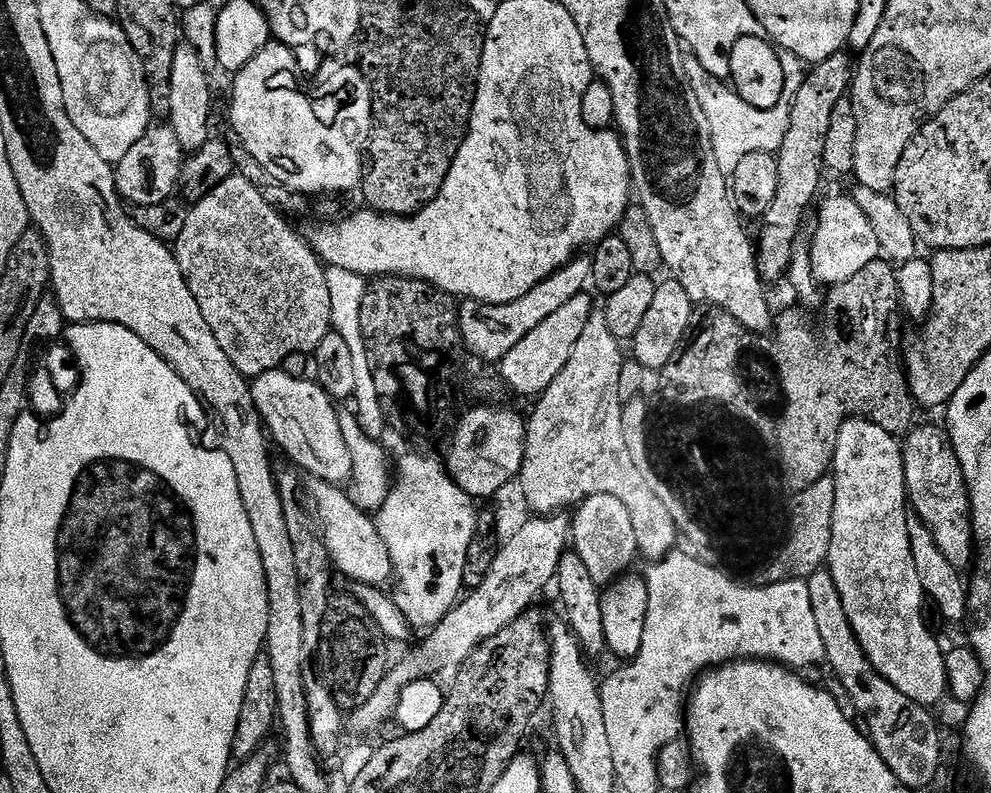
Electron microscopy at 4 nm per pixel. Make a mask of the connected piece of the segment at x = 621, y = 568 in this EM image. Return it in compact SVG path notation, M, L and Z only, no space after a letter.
M596 494L584 500L575 512L577 514L576 516L573 515L570 526L570 538L573 549L582 558L596 585L607 586L622 574L627 573L631 569L630 564L639 555L630 510L612 494Z

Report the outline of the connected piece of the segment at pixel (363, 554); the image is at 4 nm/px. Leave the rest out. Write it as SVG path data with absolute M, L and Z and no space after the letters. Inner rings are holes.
M309 479L306 484L306 496L310 501L314 519L324 537L332 562L337 573L349 576L360 584L384 584L393 579L390 550L386 550L386 542L382 542L382 534L378 534L375 519L369 513L358 510L348 497L343 487L325 480Z

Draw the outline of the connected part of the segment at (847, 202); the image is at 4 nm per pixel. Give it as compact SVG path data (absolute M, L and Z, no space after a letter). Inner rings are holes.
M851 195L832 196L820 208L820 221L816 224L816 233L810 243L812 254L812 273L821 285L831 286L854 278L858 270L870 266L881 255L878 234L870 226L870 218L862 214L862 206Z

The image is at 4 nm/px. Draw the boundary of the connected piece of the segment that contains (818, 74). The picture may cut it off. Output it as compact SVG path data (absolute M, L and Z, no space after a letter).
M845 51L824 59L808 73L795 100L790 114L790 127L784 143L776 153L778 160L778 189L770 210L762 218L762 230L756 242L756 265L760 279L767 285L784 280L789 266L792 265L793 254L798 247L796 238L800 234L806 207L814 200L822 174L824 175L824 156L826 135L830 131L831 115L834 107L845 99L851 89L854 75L853 57Z

